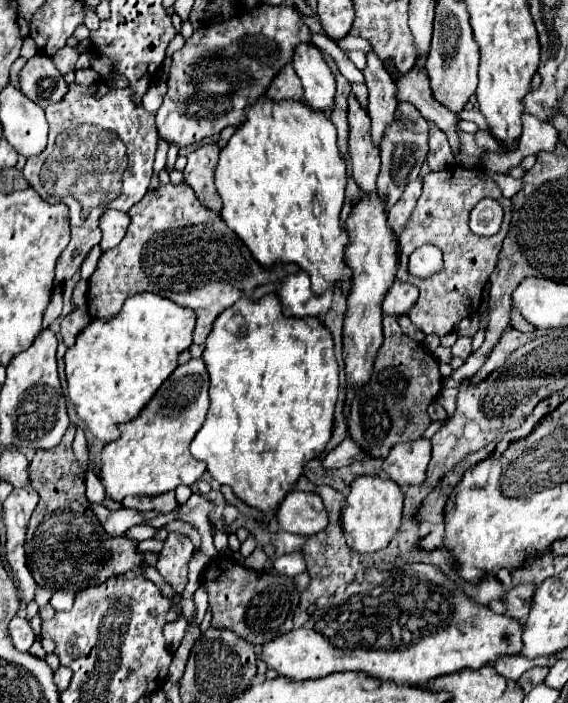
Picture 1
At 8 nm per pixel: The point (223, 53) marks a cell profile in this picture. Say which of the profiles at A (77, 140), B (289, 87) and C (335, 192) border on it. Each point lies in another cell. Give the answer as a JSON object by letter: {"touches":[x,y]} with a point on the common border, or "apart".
{"A":{"touches":[155,126]},"B":{"touches":[275,77]},"C":{"touches":[246,111]}}

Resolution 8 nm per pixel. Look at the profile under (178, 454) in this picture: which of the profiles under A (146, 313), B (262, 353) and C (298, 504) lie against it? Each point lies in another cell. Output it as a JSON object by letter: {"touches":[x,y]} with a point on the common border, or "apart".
{"A":{"touches":[141,409]},"B":{"touches":[205,416]},"C":"apart"}

